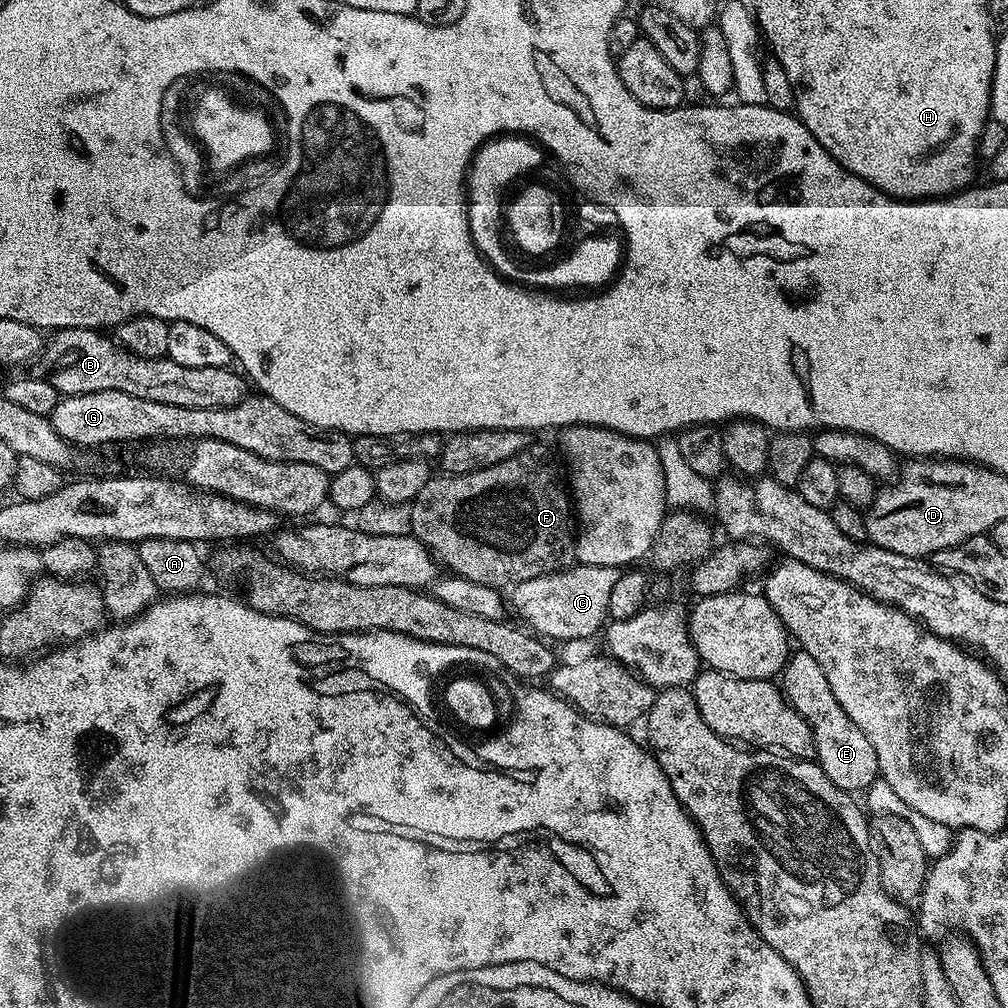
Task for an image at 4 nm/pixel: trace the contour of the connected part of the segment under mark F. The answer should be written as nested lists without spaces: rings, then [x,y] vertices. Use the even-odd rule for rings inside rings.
[[[529,446],[514,454],[514,458],[498,462],[498,466],[486,466],[486,470],[457,476],[433,475],[411,501],[411,535],[422,541],[437,565],[444,567],[445,564],[451,575],[501,590],[530,578],[573,567],[577,563],[574,505],[561,469],[560,472],[556,469],[557,457],[553,456],[544,448]]]

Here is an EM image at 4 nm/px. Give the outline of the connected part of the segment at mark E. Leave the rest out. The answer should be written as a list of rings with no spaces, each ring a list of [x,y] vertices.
[[[796,650],[784,663],[784,670],[778,677],[779,687],[794,710],[806,718],[810,730],[814,734],[814,746],[817,764],[834,782],[834,786],[843,792],[863,793],[880,776],[878,754],[874,754],[874,746],[870,746],[870,738],[854,726],[850,714],[838,706],[838,698],[834,698],[834,690],[830,690],[830,682],[826,682],[826,674],[822,674],[822,666],[810,658],[803,650]]]

